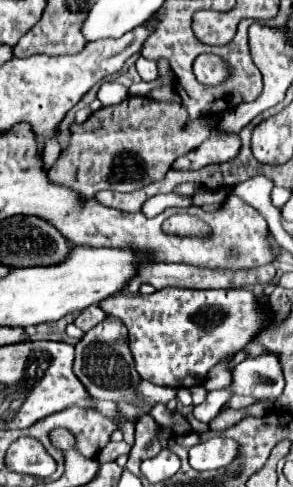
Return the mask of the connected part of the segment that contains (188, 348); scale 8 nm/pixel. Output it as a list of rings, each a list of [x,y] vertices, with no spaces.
[[[162,288],[150,296],[126,296],[120,292],[100,302],[100,308],[126,324],[136,372],[152,384],[170,388],[200,386],[220,358],[246,348],[276,318],[276,310],[260,304],[256,294],[246,288]]]

